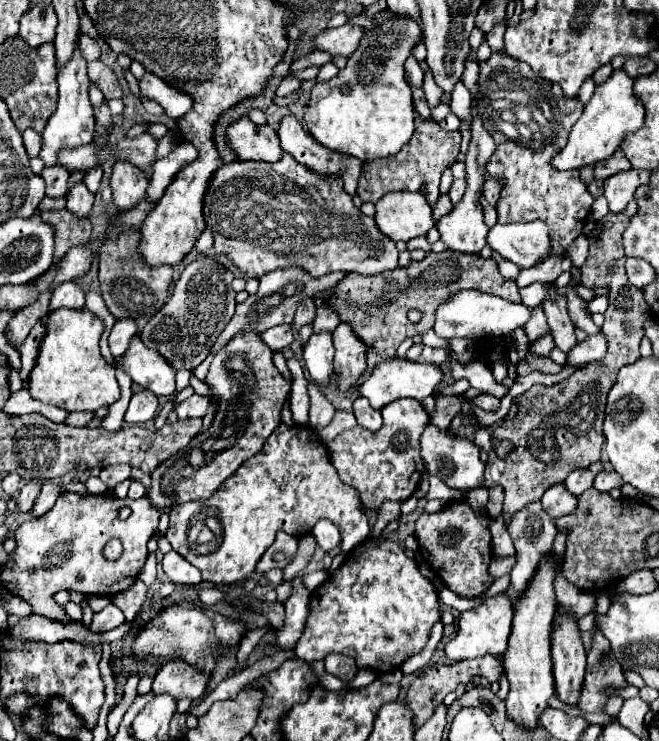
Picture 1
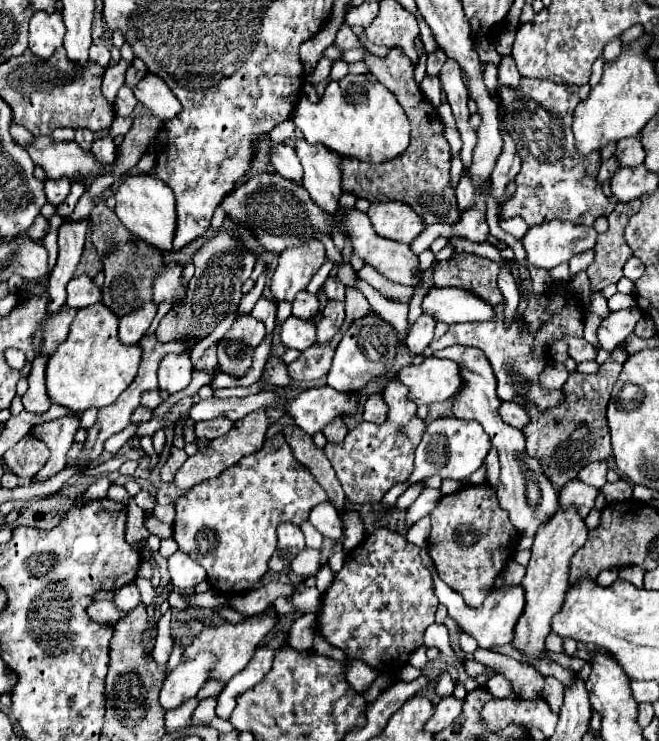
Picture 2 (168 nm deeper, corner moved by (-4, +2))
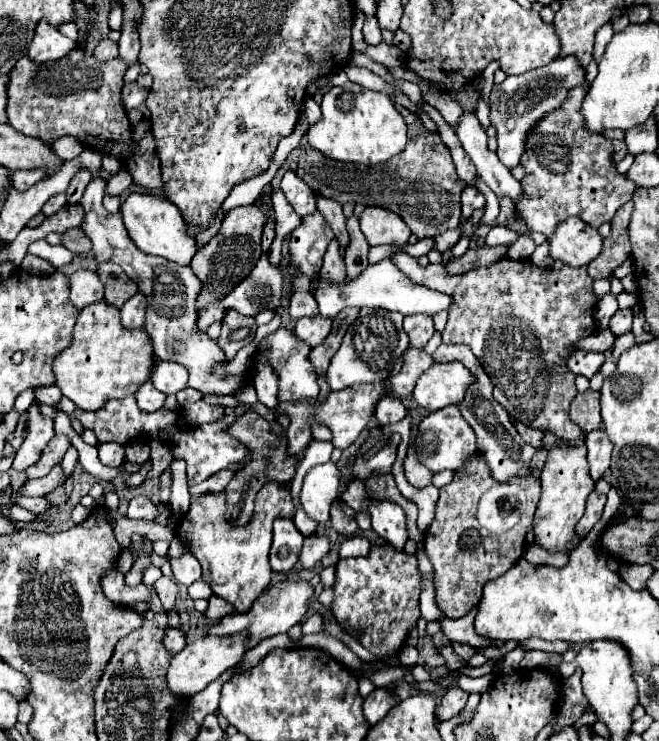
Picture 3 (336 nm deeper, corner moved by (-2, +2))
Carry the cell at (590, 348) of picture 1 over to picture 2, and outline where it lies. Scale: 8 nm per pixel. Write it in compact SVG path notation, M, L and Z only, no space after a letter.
M625 309L611 313L607 319L601 321L597 329L597 343L605 351L613 351L619 343L627 339L627 335L633 333L635 323L641 319L641 311L637 309Z

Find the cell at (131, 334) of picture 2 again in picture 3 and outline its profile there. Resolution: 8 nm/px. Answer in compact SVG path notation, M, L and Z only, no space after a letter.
M141 293L133 295L123 307L121 307L121 323L127 329L141 329L145 325L145 297Z

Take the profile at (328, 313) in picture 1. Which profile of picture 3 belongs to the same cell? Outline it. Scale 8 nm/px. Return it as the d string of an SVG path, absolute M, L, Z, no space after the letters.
M333 239L327 247L327 253L323 257L323 267L321 267L321 275L329 281L343 281L345 277L345 261L339 253L339 243Z

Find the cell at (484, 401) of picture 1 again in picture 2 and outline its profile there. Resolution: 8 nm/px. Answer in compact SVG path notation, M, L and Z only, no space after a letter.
M501 401L499 415L505 419L505 423L509 423L509 425L513 425L517 429L521 429L525 425L525 421L527 421L527 413L515 401Z

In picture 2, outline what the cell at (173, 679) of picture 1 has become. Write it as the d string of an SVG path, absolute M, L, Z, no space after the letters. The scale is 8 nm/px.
M253 617L247 619L243 623L227 623L221 627L209 627L203 633L199 633L199 637L183 651L183 659L193 659L195 655L199 655L201 651L209 651L213 655L219 655L215 669L209 673L209 679L217 679L217 681L229 681L235 673L239 673L241 669L245 669L245 665L249 663L249 657L253 655L253 649L261 643L261 639L271 631L271 627L275 625L275 617Z

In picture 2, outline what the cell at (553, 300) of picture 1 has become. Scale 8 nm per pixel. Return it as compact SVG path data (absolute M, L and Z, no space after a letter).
M563 335L561 339L567 343L567 347L569 347L569 357L575 359L575 363L595 359L597 349L595 349L589 341L585 341L585 339L575 339L575 337L571 337L571 335Z

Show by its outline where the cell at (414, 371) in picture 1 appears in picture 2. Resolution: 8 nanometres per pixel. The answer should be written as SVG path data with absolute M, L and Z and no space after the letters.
M425 359L421 365L407 365L397 375L395 381L409 387L409 399L417 405L431 405L435 401L449 399L461 385L459 365L449 359Z

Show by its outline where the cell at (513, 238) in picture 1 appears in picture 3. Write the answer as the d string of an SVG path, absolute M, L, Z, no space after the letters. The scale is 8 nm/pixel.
M569 217L559 229L549 237L551 257L563 261L571 267L589 265L603 247L603 237L591 225L579 221L579 217Z

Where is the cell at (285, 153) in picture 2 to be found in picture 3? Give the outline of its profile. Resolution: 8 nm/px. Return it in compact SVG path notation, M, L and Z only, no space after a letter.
M287 171L283 175L281 181L281 191L285 193L287 201L291 203L291 207L303 217L303 215L311 215L315 213L315 195L311 193L311 189L307 189L305 181L299 181L299 177L293 171Z

